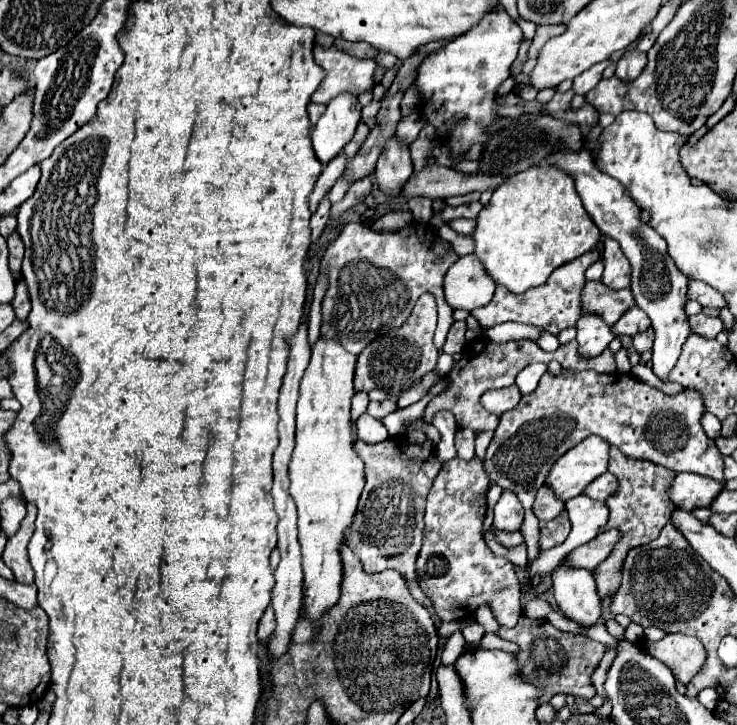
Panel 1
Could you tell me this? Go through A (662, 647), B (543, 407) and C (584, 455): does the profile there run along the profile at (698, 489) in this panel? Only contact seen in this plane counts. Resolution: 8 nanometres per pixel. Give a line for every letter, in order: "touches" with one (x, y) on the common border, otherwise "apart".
A: apart
B: touches (702, 474)
C: apart

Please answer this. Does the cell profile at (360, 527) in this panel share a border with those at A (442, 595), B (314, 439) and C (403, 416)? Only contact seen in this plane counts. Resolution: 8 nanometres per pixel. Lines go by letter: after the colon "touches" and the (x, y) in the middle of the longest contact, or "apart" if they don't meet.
A: touches (424, 522)
B: touches (360, 492)
C: touches (396, 436)

